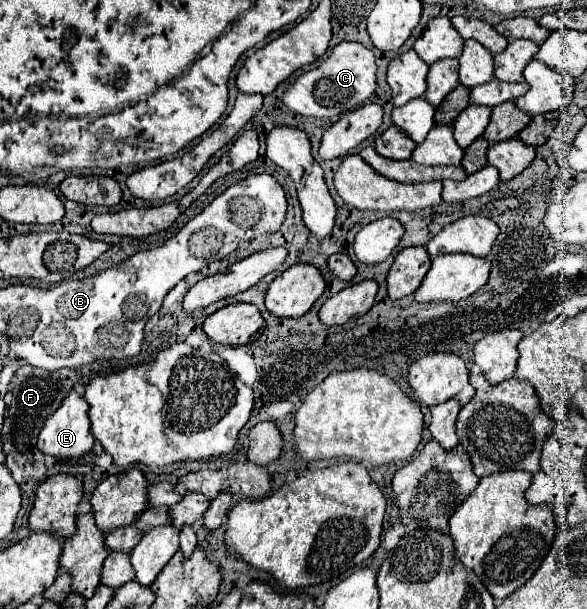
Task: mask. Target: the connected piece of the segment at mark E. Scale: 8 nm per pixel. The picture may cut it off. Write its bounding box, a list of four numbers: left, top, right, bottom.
[38,391,94,459]

